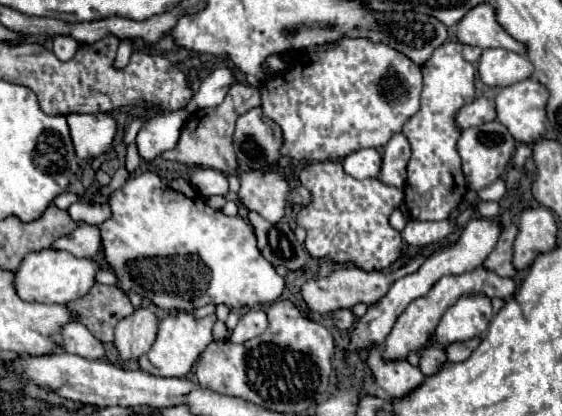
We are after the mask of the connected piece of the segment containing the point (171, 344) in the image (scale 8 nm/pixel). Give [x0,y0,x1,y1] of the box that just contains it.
[139,312,217,376]

